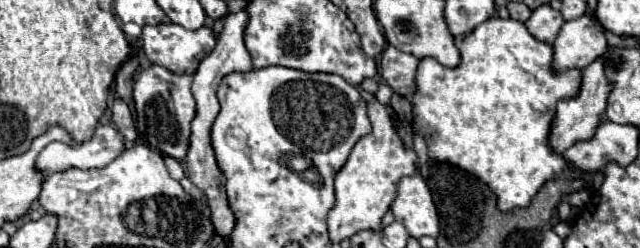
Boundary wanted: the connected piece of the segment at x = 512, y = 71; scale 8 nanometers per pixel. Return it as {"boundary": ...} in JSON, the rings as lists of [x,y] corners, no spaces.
{"boundary":[[[488,18],[470,34],[456,37],[455,44],[461,55],[461,62],[456,68],[446,68],[434,58],[420,60],[416,74],[418,90],[416,96],[412,96],[412,126],[428,142],[430,158],[456,164],[458,168],[478,176],[498,196],[498,208],[502,212],[524,208],[542,184],[554,180],[564,168],[568,168],[566,158],[550,146],[550,130],[556,116],[556,104],[580,94],[582,70],[570,68],[556,72],[552,66],[552,46],[536,40],[522,22],[512,18]]]}

